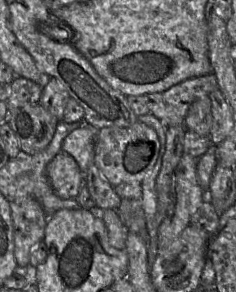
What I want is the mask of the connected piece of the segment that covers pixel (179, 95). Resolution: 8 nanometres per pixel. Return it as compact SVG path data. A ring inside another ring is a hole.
M214 74L180 82L161 93L145 95L150 113L165 126L184 124L190 105L198 98L210 95L218 88Z

